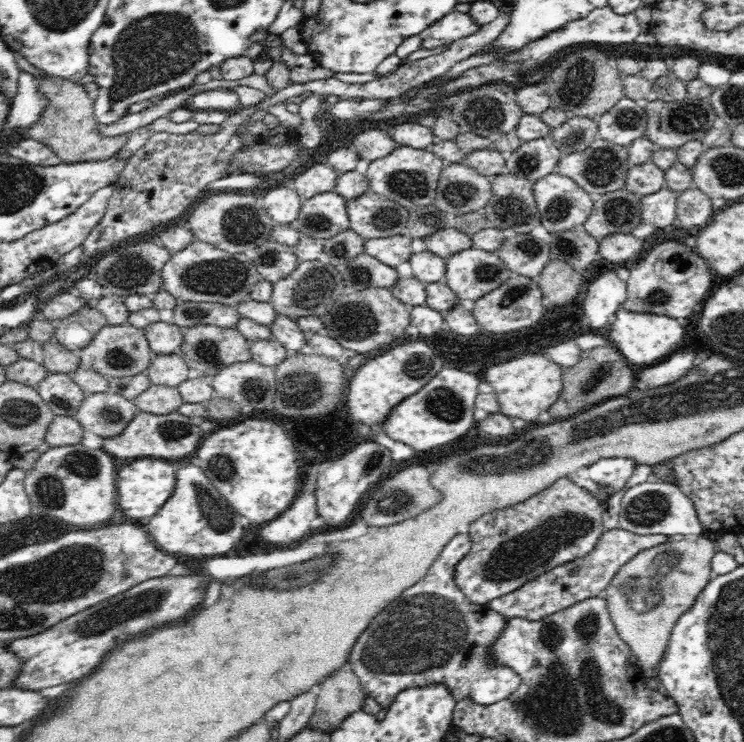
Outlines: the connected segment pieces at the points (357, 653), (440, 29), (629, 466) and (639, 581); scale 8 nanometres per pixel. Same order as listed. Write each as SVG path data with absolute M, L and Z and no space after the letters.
M459 533L442 550L427 575L402 592L396 600L390 601L360 633L356 644L350 650L347 669L360 679L366 696L378 701L384 710L403 690L418 686L445 684L457 702L469 698L476 704L488 705L504 700L520 687L520 675L514 669L498 665L496 661L488 661L486 657L486 652L490 652L490 648L504 632L508 618L498 614L488 604L474 605L455 583L456 565L470 552L470 546L472 539L469 534Z
M454 10L418 35L422 39L423 48L432 50L439 46L448 46L464 36L470 36L476 30L480 30L480 25L468 13Z
M628 458L601 459L589 467L589 479L597 484L605 484L611 494L616 494L630 480L638 465Z
M677 538L654 546L652 550L646 548L622 564L616 578L600 594L606 599L618 636L631 648L634 664L646 678L658 676L673 626L680 614L683 615L694 604L712 577L711 558L716 550L716 542L704 538Z

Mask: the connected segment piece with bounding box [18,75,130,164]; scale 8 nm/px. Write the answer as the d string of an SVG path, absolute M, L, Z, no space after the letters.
M50 75L38 81L39 91L47 98L45 111L36 122L19 130L19 137L34 139L50 147L52 152L62 159L62 163L66 164L108 160L125 145L130 132L113 137L103 137L98 133L93 107L95 100L88 96L84 84Z

